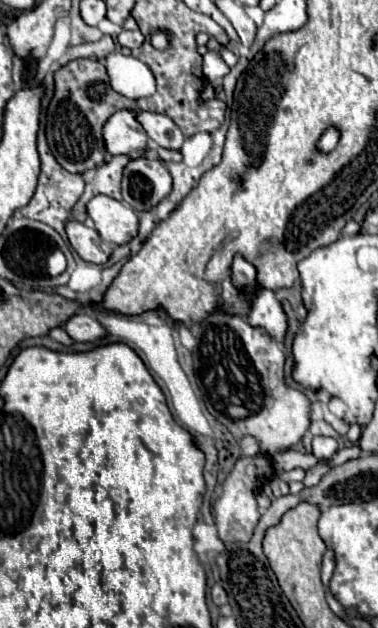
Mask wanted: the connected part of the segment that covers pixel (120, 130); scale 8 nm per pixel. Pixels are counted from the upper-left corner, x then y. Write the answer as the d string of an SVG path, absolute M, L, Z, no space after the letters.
M119 110L115 112L105 128L103 128L103 138L109 154L135 154L143 152L149 144L149 136L143 130L143 126L137 120L137 114L131 110Z

